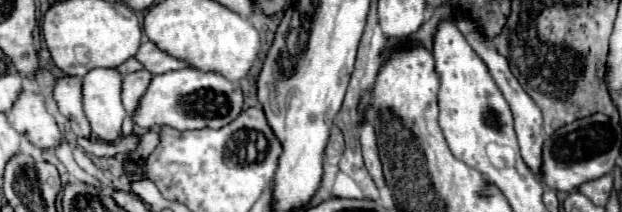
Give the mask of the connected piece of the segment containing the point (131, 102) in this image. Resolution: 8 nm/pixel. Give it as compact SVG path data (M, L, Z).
M140 70L140 72L132 72L124 76L122 82L122 102L126 108L126 118L124 118L124 126L122 126L122 136L130 136L132 134L132 126L134 126L134 114L140 106L140 98L144 96L144 92L148 90L152 80L152 74L148 70Z

